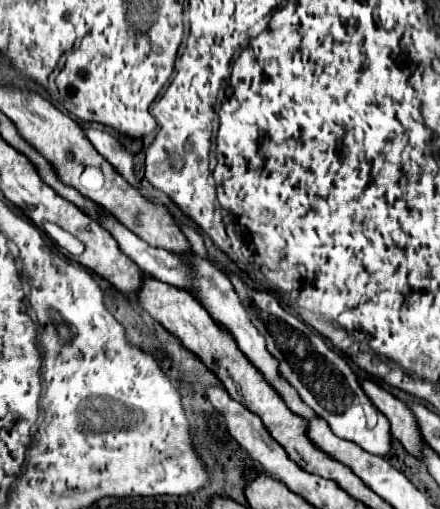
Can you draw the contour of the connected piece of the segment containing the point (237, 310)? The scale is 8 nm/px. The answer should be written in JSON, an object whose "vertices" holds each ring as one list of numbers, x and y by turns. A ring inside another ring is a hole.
{"vertices":[[107,213,99,223,115,237,115,241,119,243,119,249,121,249,129,259,133,259,147,275,151,275,151,277,155,277,155,279,159,279,159,281,163,281,163,283,169,283,169,285,173,285,173,287,187,289,187,291,191,291,193,295,197,293,195,299,209,311,209,315,213,315,215,321,223,323,223,325,229,329,229,333,233,335,237,347,239,347,239,349,249,357,249,361,263,373,265,381,281,395,281,399,285,401,285,405,287,405,295,415,303,417,305,421,311,421,311,419,317,415,311,407,307,407,307,405,301,401,301,397,297,395,297,391,283,379,283,375,281,375,281,371,279,371,279,361,267,351,267,347,265,347,265,337,263,337,263,335,259,333,259,329,251,323,251,319,249,319,245,307,243,307,241,301,239,301,239,295,235,293,235,289,233,289,229,277,225,277,225,273,221,273,217,267,209,265,209,261,203,259,203,257,191,255,191,257,187,257,187,261,185,261,183,257,177,257,175,253,169,253,169,251,165,251,165,249,155,249,155,247,147,245,147,243,141,241,135,233,131,233,129,229,125,229,125,227,123,227,113,215,109,215,109,213]]}

